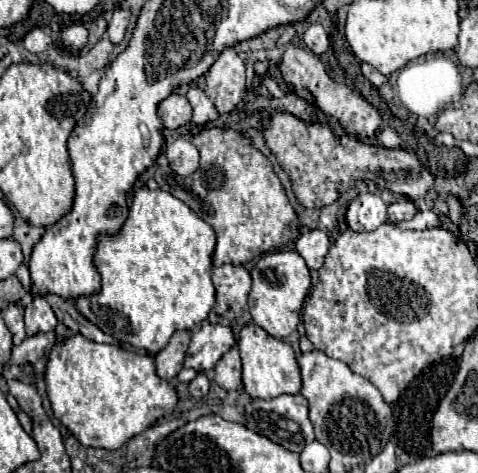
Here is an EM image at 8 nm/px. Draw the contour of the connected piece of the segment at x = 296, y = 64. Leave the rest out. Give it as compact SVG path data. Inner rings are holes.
M302 45L286 47L282 55L282 77L286 83L290 83L296 95L314 102L314 105L320 107L326 115L336 117L348 133L356 133L360 137L374 137L376 129L382 123L378 111L362 95L354 93L348 85L336 83L334 79L330 79L324 63L310 49L304 49Z

